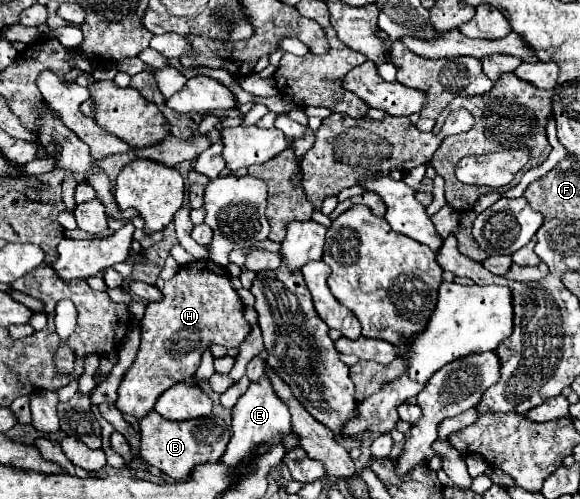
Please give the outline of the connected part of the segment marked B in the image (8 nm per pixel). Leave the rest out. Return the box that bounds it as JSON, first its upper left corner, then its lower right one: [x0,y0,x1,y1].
[139,410,231,482]

